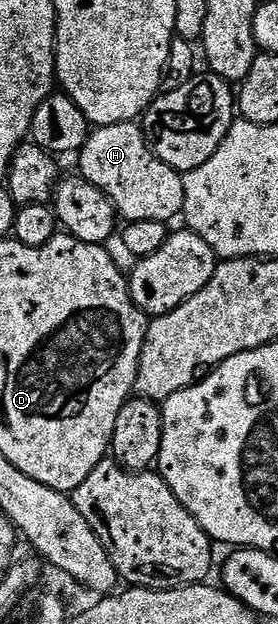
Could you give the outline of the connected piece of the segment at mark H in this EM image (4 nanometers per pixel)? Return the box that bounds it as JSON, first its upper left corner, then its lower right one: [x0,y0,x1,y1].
[77,121,185,223]

